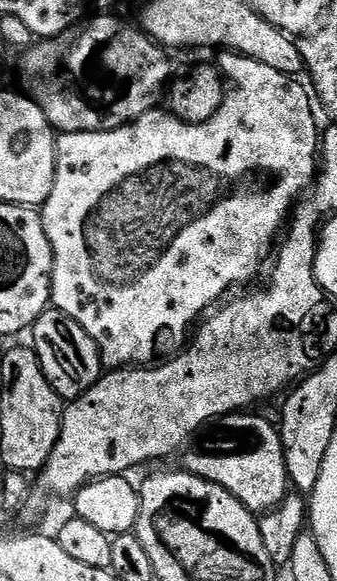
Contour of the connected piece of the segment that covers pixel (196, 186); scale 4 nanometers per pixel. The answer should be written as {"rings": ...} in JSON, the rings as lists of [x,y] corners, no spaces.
{"rings":[[[222,51],[217,57],[216,68],[222,74],[224,92],[220,107],[216,115],[212,115],[212,119],[199,125],[190,125],[169,111],[151,111],[129,125],[121,125],[119,129],[99,133],[63,133],[55,140],[56,167],[52,195],[48,195],[46,204],[40,209],[42,226],[53,249],[53,271],[50,274],[51,304],[84,327],[84,331],[87,331],[96,343],[107,366],[134,367],[139,363],[150,363],[155,359],[166,359],[177,354],[187,344],[192,326],[207,310],[217,306],[233,285],[242,285],[257,275],[258,268],[262,265],[262,256],[269,251],[270,244],[272,249],[296,202],[316,180],[320,168],[320,128],[318,129],[318,121],[314,118],[315,106],[307,86],[302,86],[293,76],[276,71],[276,67],[268,67],[239,53]]]}

